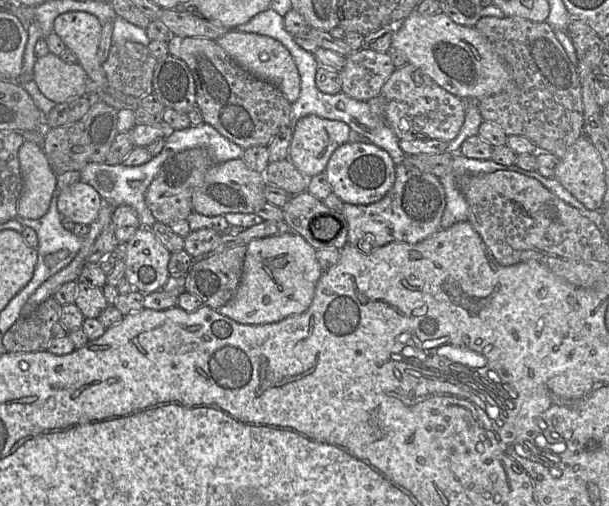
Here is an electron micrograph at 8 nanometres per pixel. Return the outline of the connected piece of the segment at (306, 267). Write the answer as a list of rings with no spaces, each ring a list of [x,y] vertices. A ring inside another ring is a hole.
[[[290,231],[254,239],[246,245],[239,286],[234,296],[217,311],[245,325],[264,325],[301,314],[313,301],[323,271],[316,251],[302,236]]]

